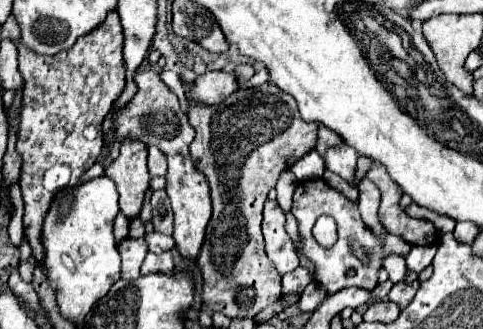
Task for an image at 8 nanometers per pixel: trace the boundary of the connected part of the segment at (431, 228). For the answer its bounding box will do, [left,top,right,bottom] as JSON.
[366,162,438,244]

